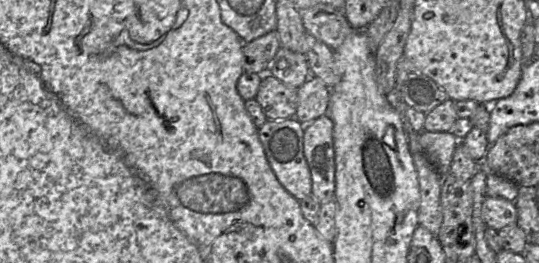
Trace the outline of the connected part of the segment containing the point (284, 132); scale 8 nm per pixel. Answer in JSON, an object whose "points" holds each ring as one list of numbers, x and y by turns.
{"points":[[297,119,267,120,259,129,267,161,279,183,298,201,311,196,312,180,310,169,303,152,304,126]]}

